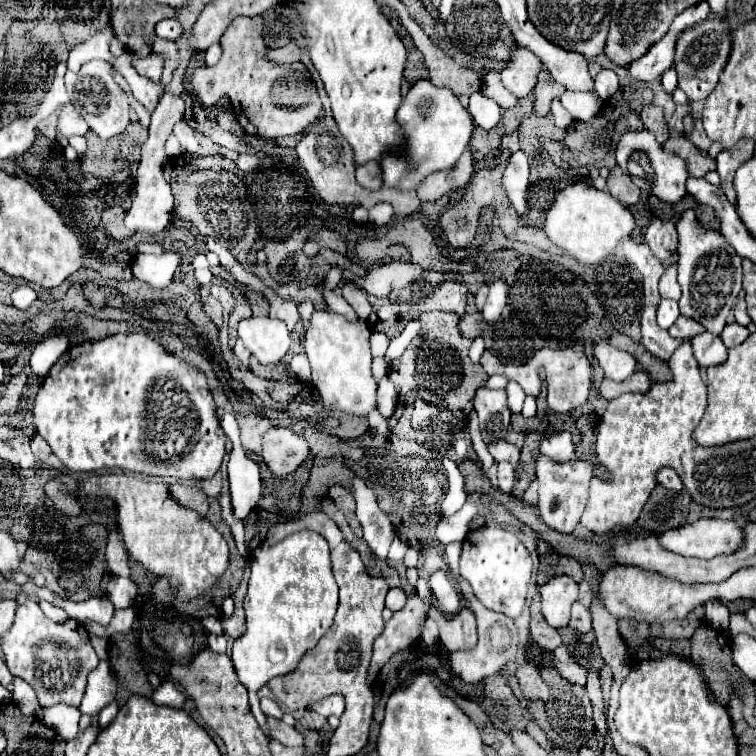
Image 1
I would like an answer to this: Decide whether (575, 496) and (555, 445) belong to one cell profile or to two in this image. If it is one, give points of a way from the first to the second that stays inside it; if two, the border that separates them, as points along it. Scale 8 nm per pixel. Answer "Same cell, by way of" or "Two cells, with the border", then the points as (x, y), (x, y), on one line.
Two cells, with the border (540, 454), (542, 456), (550, 457), (550, 460), (553, 460), (558, 464), (566, 464), (567, 461), (573, 460), (574, 456)

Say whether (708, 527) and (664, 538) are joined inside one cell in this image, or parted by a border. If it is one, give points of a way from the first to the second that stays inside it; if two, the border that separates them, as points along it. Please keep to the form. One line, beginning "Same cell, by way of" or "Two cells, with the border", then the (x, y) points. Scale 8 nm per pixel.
Same cell, by way of (698, 533)

